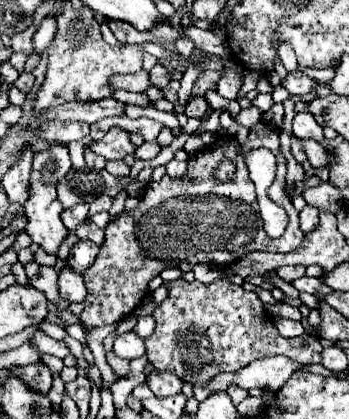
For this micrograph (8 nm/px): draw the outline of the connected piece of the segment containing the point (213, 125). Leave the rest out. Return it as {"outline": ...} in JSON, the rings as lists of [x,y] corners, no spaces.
{"outline":[[[214,110],[214,112],[210,115],[210,118],[208,118],[206,121],[202,123],[202,126],[195,132],[193,132],[191,135],[196,136],[200,135],[201,133],[205,131],[210,132],[216,132],[220,129],[220,115],[225,110]]]}

